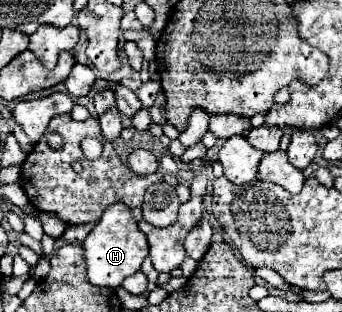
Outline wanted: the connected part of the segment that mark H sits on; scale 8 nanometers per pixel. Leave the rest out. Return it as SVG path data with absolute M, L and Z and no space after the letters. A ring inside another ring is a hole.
M114 202L104 210L100 222L86 236L82 246L86 250L88 280L96 286L108 286L108 288L118 288L124 278L140 270L142 260L148 256L148 240L144 232L140 232L138 222L134 220L130 208L124 202Z

